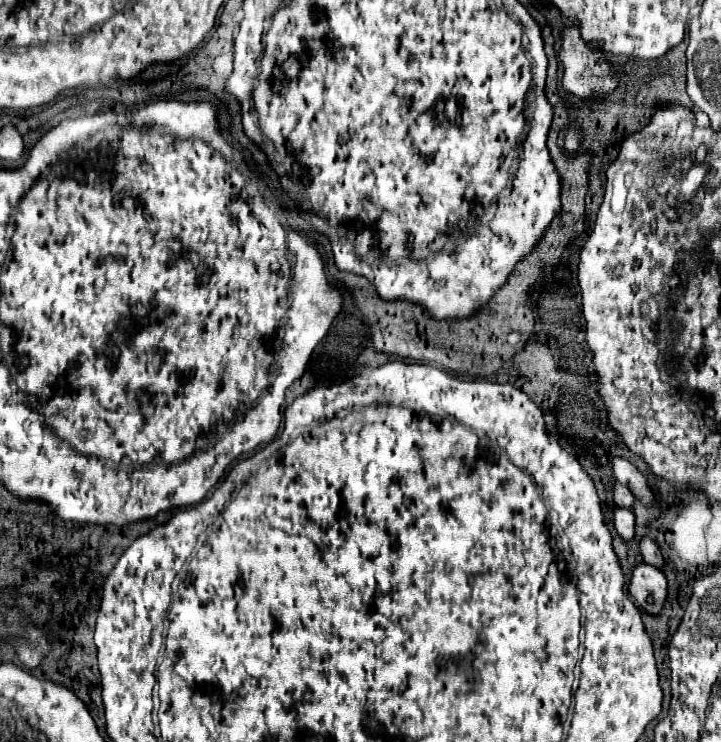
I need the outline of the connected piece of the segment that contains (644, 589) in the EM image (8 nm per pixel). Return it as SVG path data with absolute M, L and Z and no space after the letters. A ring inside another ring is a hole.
M639 563L633 569L627 591L647 613L659 613L667 597L667 579L657 567Z

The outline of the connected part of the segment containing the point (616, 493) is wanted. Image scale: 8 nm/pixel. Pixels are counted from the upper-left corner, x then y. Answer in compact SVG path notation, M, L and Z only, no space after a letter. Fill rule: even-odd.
M615 483L615 487L613 487L613 501L619 507L633 507L635 495L627 487L623 487L621 483Z

